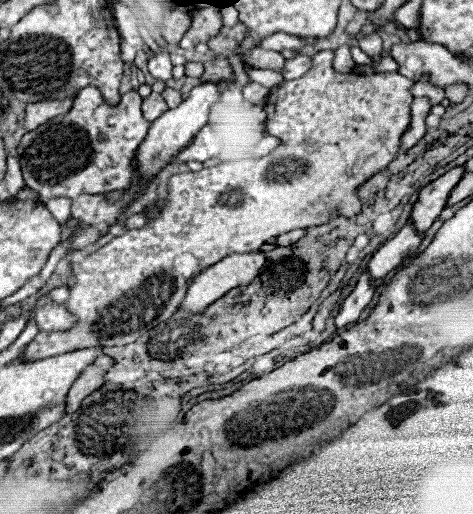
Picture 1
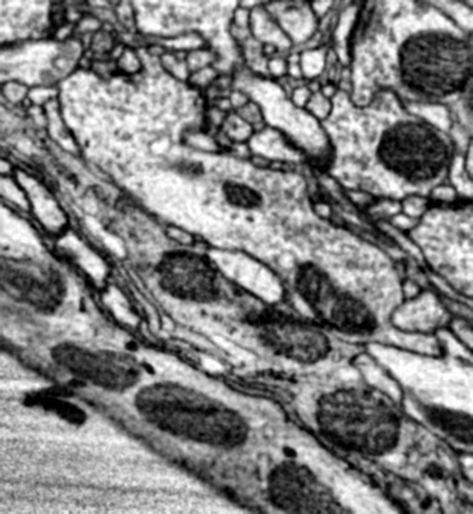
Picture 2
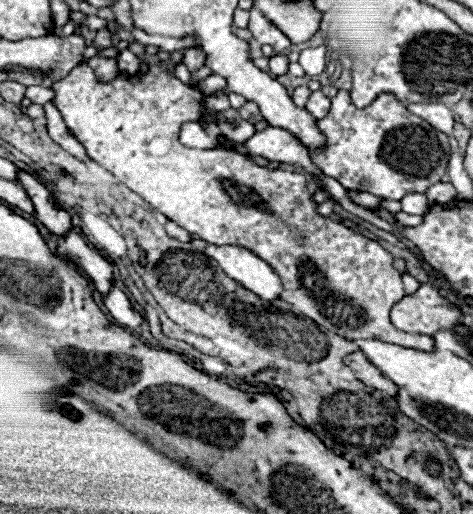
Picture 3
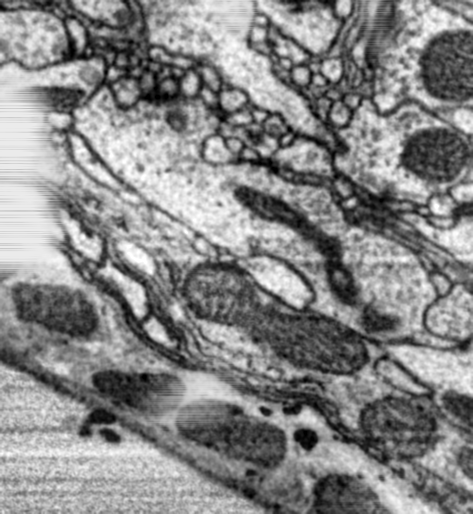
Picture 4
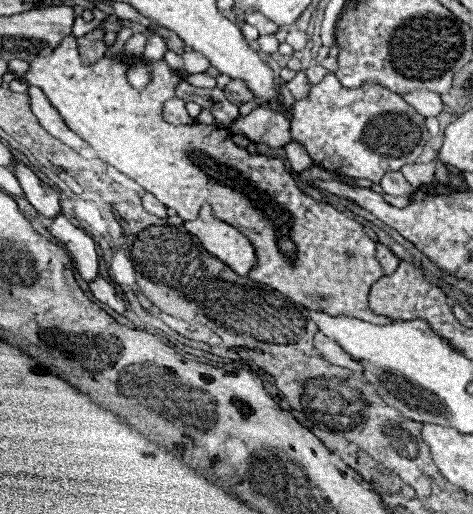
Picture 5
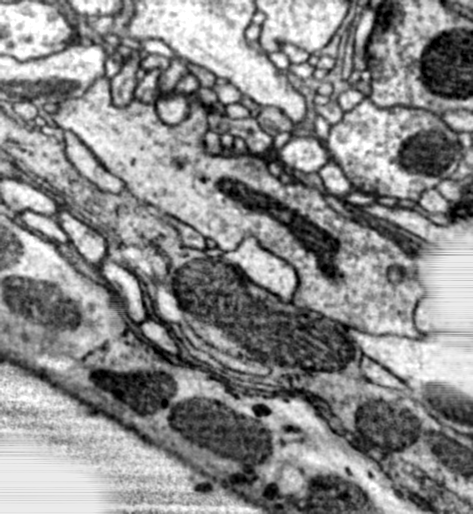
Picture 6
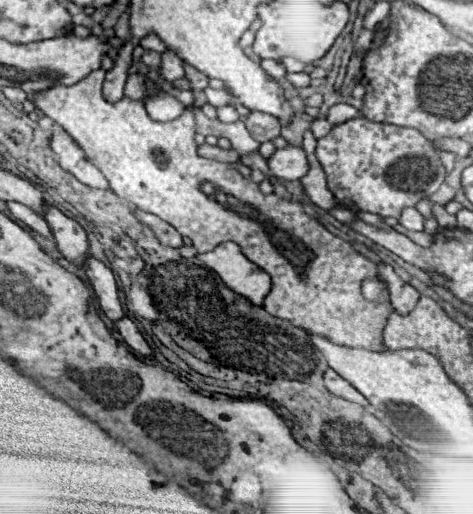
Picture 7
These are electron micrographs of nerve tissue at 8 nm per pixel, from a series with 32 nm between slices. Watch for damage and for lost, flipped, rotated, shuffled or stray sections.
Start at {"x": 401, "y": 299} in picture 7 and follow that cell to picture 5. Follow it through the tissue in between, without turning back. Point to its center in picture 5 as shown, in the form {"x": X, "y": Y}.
{"x": 389, "y": 261}

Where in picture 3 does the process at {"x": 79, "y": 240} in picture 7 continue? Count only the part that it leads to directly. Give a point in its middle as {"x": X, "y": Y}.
{"x": 58, "y": 220}

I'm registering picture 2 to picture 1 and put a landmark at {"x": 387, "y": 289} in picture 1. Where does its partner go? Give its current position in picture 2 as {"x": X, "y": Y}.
{"x": 85, "y": 289}

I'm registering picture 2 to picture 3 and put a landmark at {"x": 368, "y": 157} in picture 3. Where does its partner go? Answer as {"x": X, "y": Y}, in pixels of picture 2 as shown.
{"x": 368, "y": 157}

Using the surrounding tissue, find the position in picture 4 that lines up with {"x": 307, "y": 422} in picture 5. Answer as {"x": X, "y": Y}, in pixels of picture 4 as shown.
{"x": 372, "y": 448}

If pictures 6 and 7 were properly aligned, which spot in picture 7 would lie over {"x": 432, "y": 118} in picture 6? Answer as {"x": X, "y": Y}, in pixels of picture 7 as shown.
{"x": 420, "y": 139}

